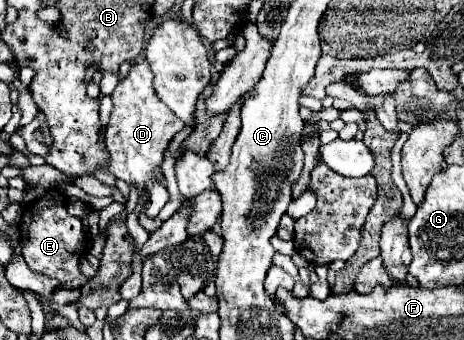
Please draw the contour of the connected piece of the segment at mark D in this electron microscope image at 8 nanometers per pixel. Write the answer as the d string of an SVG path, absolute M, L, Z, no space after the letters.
M139 60L131 66L129 74L117 84L111 94L113 110L111 120L107 124L107 150L111 154L109 172L115 178L125 180L129 186L137 186L139 192L147 188L147 182L161 182L163 178L155 178L155 168L163 162L163 152L169 146L169 140L185 128L185 124L171 114L171 110L153 94L153 72L149 70L149 62Z

